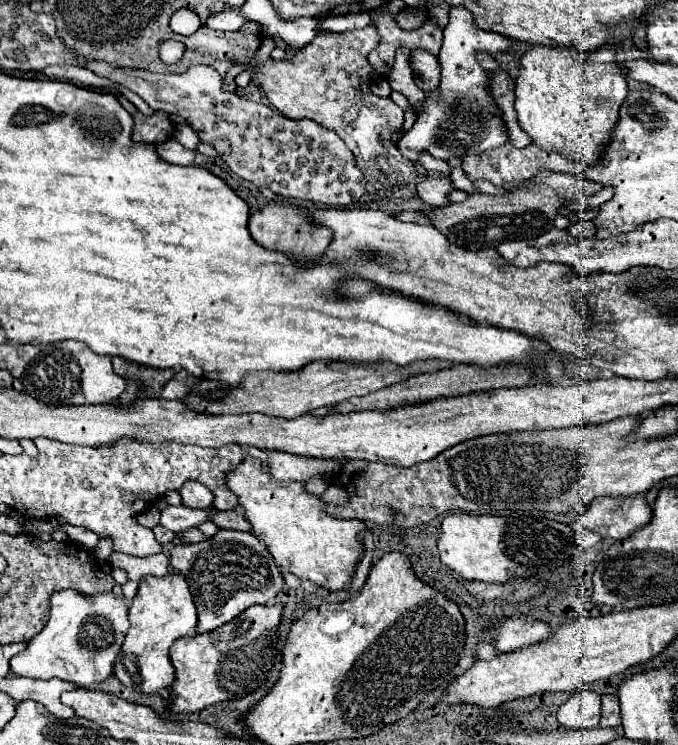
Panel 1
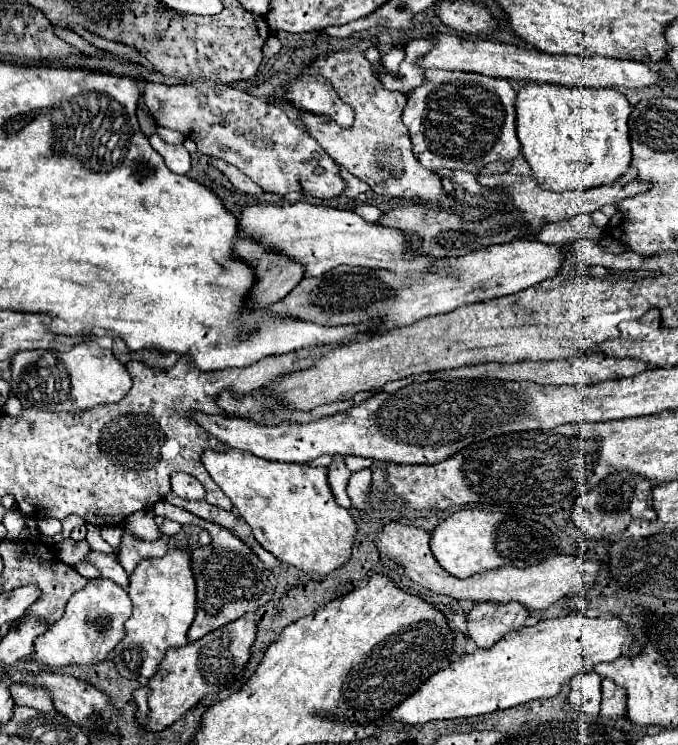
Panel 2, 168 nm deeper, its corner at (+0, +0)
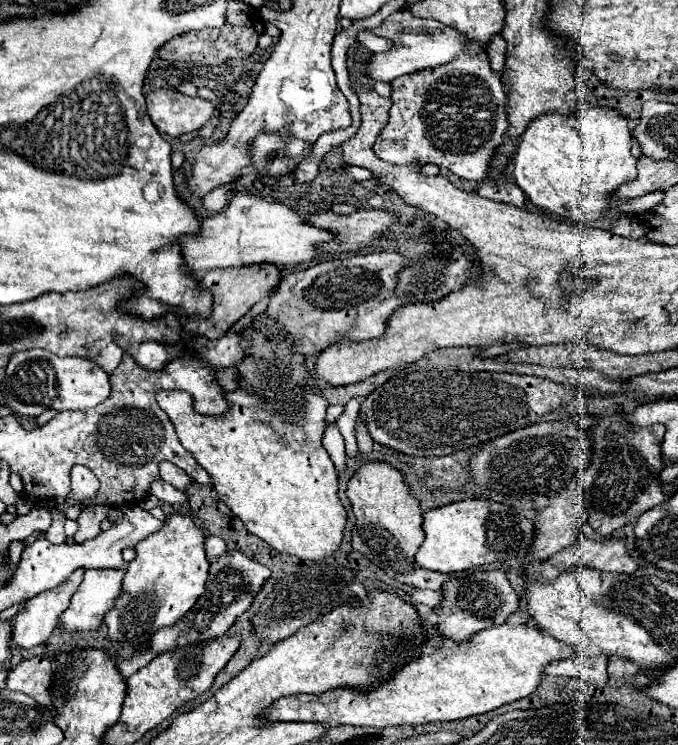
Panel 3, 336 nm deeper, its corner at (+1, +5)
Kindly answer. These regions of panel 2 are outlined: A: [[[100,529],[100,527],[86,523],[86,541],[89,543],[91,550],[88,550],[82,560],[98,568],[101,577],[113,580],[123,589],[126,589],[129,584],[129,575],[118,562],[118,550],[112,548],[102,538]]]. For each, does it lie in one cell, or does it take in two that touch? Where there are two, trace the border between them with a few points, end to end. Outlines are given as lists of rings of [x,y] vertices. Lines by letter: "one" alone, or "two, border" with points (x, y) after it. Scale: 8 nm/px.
A: two, border (91, 550), (103, 551), (114, 554), (117, 557)

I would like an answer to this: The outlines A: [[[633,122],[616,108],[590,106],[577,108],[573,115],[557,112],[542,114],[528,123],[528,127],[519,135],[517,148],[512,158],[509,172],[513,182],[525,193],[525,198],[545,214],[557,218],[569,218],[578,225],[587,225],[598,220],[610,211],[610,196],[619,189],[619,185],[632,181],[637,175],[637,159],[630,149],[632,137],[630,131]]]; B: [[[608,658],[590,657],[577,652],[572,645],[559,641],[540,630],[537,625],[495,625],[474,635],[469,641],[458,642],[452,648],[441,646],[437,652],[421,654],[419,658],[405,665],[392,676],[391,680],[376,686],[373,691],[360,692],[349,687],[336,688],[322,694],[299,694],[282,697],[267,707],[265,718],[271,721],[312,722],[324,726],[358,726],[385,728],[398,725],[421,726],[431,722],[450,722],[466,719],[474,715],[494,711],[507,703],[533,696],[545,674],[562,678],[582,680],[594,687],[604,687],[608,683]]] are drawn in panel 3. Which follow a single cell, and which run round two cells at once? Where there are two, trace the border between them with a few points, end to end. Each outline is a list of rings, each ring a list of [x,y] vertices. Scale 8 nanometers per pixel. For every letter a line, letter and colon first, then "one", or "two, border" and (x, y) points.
A: one
B: two, border (578, 653), (551, 662), (543, 670), (545, 673)

